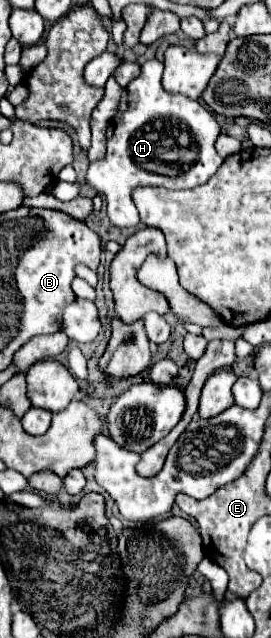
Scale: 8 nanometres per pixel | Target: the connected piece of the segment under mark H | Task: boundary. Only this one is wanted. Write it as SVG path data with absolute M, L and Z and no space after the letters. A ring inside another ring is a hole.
M152 59L140 65L140 75L128 83L128 87L122 93L120 99L120 113L114 117L114 129L108 131L108 141L106 141L106 157L104 161L90 165L86 181L96 189L96 193L104 195L106 201L106 213L112 225L120 229L134 229L140 225L140 215L138 209L132 201L134 187L146 187L146 185L156 185L156 187L166 187L166 189L194 189L204 183L218 171L222 165L222 157L214 149L214 141L220 133L220 125L208 113L198 101L192 101L184 95L170 95L162 89L160 85L162 77L162 63Z

